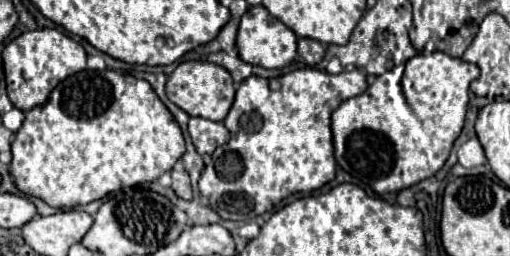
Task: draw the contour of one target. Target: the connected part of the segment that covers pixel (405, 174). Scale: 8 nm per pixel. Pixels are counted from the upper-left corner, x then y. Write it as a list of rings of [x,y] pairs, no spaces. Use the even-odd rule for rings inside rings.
[[[443,52],[417,54],[415,58],[411,58],[405,64],[403,78],[399,80],[397,88],[391,86],[391,70],[377,76],[377,80],[363,94],[345,100],[331,114],[333,148],[337,164],[361,184],[367,184],[375,194],[399,192],[433,176],[445,164],[453,142],[461,134],[469,102],[469,84],[477,76],[479,68],[475,64],[451,58]]]

